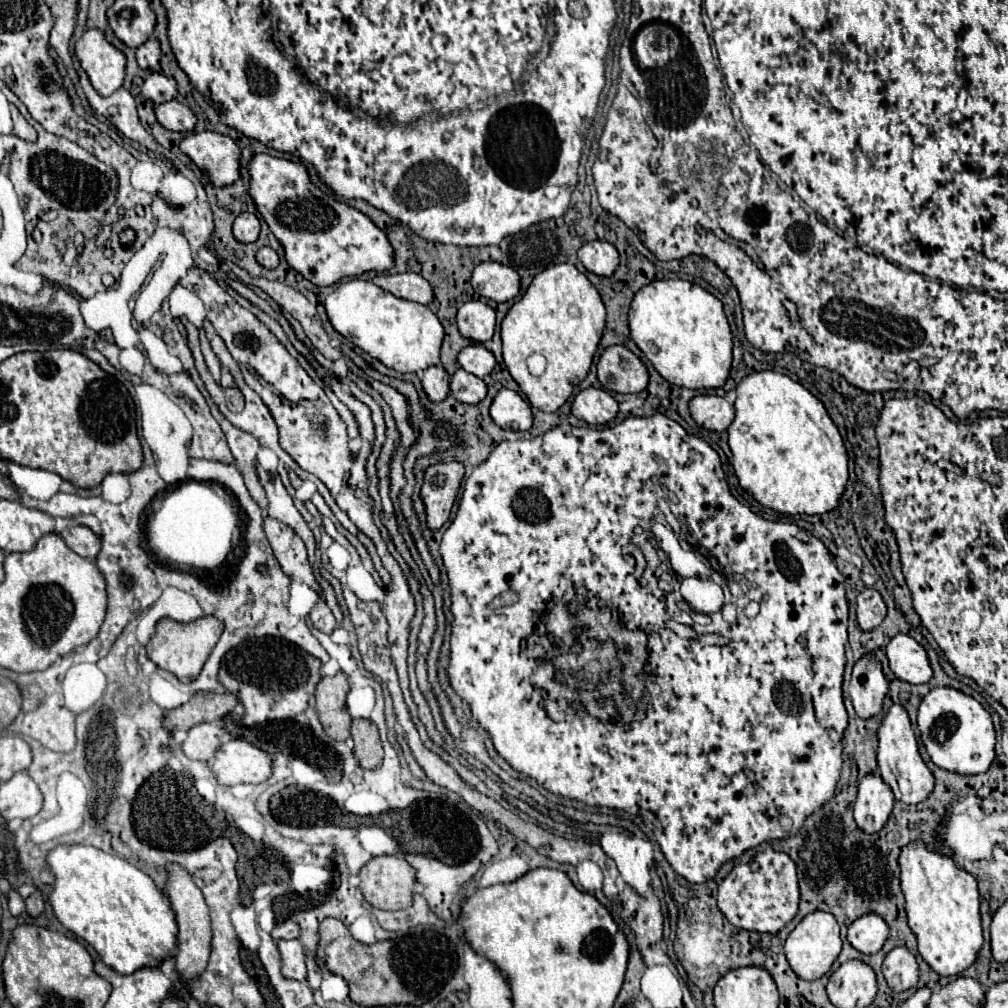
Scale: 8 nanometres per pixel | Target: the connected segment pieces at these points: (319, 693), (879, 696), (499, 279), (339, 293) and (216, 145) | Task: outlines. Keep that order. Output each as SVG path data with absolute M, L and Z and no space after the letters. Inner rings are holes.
M343 672L323 678L315 688L315 710L323 724L323 730L333 740L347 740L351 728L351 716L345 708L345 698L349 692L349 680Z
M869 654L853 666L853 676L849 684L849 696L855 708L855 714L863 720L873 718L881 712L883 700L887 696L889 682L883 676L881 662Z
M481 262L473 270L471 286L493 302L507 302L519 294L519 274L499 262Z
M349 280L325 298L325 310L335 332L387 368L409 374L421 372L439 362L443 326L423 304L395 298L369 280Z
M195 132L187 134L179 148L195 162L213 186L223 188L239 178L241 152L229 136L217 132Z

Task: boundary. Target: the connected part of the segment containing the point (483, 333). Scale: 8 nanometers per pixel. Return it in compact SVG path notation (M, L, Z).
M473 300L459 308L457 312L457 326L463 338L485 342L491 340L495 332L495 312L491 306Z

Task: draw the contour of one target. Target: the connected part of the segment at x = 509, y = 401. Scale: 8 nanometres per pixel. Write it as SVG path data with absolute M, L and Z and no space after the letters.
M501 388L489 408L491 420L503 430L529 430L533 424L531 406L513 390Z

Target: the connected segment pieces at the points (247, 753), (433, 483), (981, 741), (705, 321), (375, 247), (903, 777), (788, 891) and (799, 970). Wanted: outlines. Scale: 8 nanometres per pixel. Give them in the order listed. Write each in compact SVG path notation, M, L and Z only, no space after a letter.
M231 738L215 752L211 772L223 786L259 784L271 776L271 758L253 744Z
M457 460L437 462L425 468L421 500L425 504L429 530L439 530L449 520L449 512L463 480L463 472L465 468Z
M933 688L919 706L921 742L935 766L965 776L985 772L995 760L995 728L991 714L971 696L953 688Z
M657 280L643 286L629 310L631 340L671 384L691 390L721 388L731 370L733 340L723 304L687 280Z
M255 154L249 164L249 194L265 218L267 226L279 240L285 250L285 260L293 270L315 286L333 286L343 278L361 276L363 272L387 272L393 266L393 248L381 228L377 228L365 214L359 210L335 200L331 194L319 190L311 180L303 164L283 160L271 154Z
M899 704L891 706L889 714L885 716L885 720L879 728L877 772L885 780L885 784L889 784L895 800L901 800L905 804L919 804L919 802L927 800L927 796L933 792L933 786L935 786L935 778L919 754L919 746L917 746L913 730L911 730L909 716L907 716L905 708Z
M769 848L759 852L753 862L735 866L731 874L719 884L717 906L723 916L737 928L777 934L795 918L799 908L797 868L793 860L785 852L775 852Z
M813 912L807 914L797 928L789 934L787 942L785 942L785 956L789 966L793 968L793 972L801 978L801 980L819 980L821 976L825 976L833 962L837 960L841 952L841 938L839 938L839 924L833 918L833 914L829 912Z

